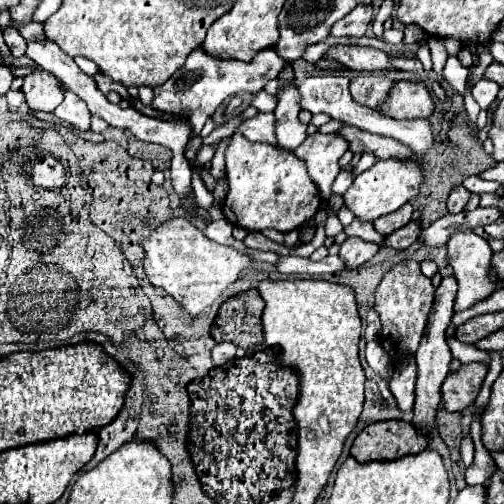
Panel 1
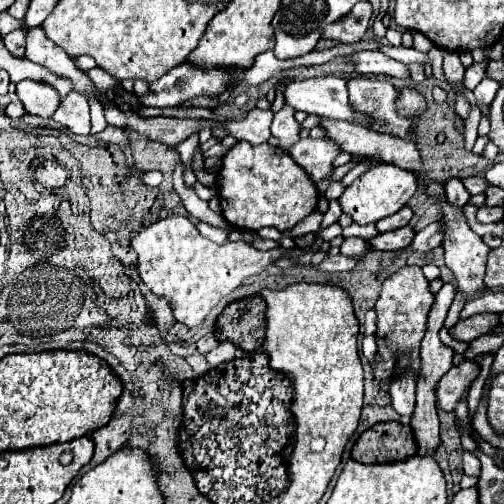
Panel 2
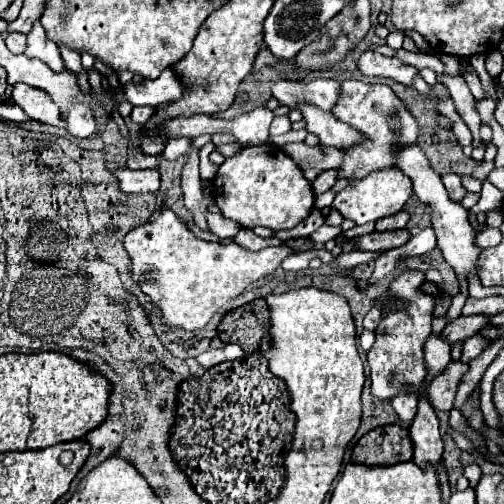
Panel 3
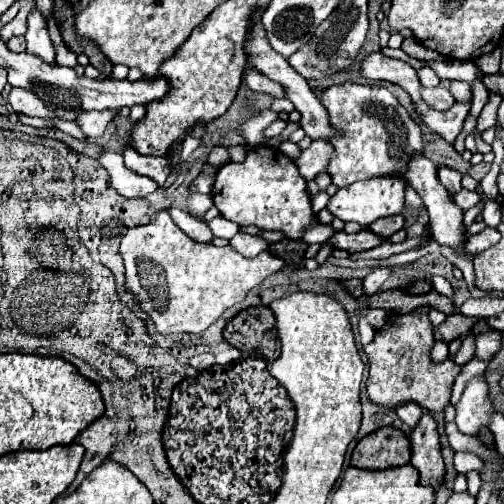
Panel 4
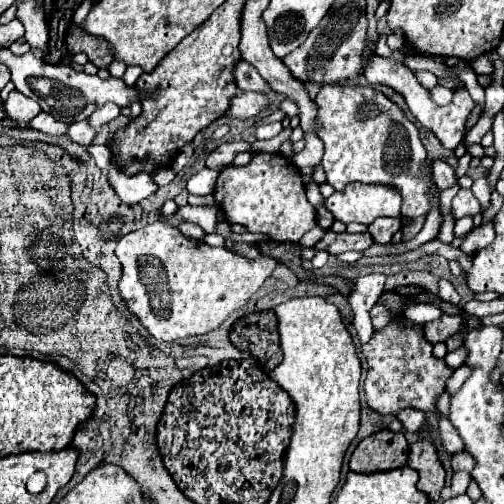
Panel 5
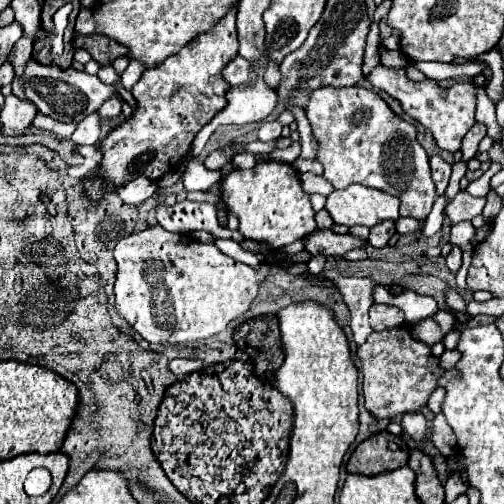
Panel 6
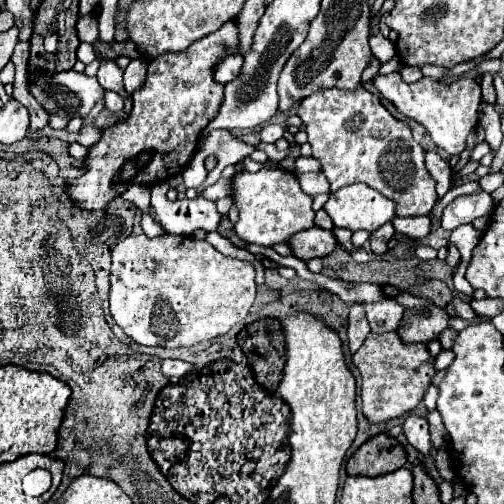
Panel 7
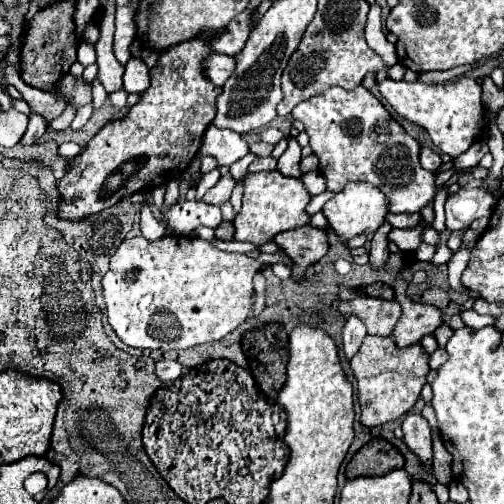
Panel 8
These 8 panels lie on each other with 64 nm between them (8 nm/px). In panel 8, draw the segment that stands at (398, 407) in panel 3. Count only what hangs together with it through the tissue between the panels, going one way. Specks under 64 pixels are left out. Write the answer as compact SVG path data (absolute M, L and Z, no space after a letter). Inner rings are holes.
M410 412L402 422L402 430L404 430L406 446L424 462L426 468L430 468L430 464L432 464L432 430L430 430L426 418Z

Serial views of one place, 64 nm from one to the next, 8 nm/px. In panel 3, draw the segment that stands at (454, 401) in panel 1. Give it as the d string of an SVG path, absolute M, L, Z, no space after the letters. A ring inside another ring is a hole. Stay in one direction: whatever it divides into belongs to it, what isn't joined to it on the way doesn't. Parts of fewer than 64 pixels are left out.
M450 362L448 368L428 384L428 398L432 400L432 406L436 410L452 410L458 384L462 382L462 376L468 372L468 368L470 366L464 362Z

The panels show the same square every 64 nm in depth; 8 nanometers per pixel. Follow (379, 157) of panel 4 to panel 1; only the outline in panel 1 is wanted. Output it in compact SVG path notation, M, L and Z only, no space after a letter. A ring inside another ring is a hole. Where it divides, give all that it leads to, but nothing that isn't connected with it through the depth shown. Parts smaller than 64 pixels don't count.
M360 74L350 80L352 98L368 108L378 108L386 100L386 94L394 82L380 74Z

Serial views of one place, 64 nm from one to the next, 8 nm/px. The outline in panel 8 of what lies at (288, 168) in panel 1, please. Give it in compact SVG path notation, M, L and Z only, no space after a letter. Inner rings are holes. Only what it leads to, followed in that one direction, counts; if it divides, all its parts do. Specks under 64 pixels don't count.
M278 170L246 174L242 210L234 220L234 228L236 228L234 238L240 242L252 242L256 246L272 242L272 236L280 232L310 224L310 214L306 212L308 204L310 204L310 194L300 178L284 176Z

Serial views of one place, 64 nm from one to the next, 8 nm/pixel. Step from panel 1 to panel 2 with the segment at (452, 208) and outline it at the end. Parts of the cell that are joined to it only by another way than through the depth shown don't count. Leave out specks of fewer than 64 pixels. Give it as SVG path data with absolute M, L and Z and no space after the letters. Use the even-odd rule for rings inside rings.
M456 178L448 180L444 190L446 190L446 202L448 202L448 204L462 206L462 204L466 204L466 202L470 200L470 194L468 194L468 190L466 190L466 188L464 188L464 184L462 184L460 180L456 180Z

